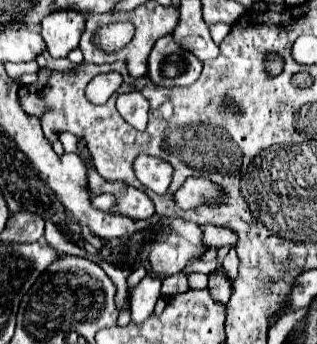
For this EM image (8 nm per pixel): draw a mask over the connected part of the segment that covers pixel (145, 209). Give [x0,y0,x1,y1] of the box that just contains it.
[89,170,155,218]

